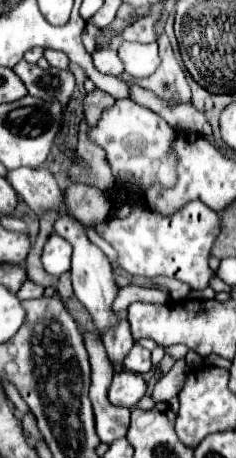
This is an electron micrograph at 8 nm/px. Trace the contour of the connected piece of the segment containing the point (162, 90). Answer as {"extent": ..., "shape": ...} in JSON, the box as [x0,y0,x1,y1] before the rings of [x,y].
{"extent":[137,34,191,104],"shape":[[[161,34],[157,44],[159,44],[161,64],[159,64],[155,74],[147,76],[145,80],[137,80],[137,84],[151,90],[155,96],[159,96],[161,100],[167,100],[169,104],[175,104],[175,102],[187,104],[187,102],[191,102],[189,84],[185,80],[185,74],[183,74],[181,66],[177,64],[177,60],[173,56],[169,38],[165,34]]]}

